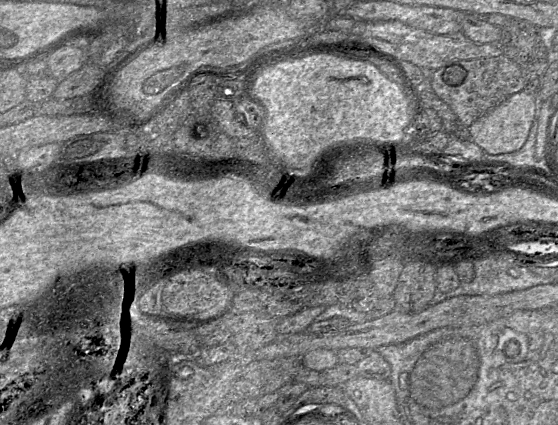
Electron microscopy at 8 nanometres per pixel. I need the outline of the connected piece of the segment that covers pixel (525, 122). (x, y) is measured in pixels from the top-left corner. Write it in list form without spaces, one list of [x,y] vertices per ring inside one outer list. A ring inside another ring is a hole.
[[[531,89],[510,95],[503,102],[476,119],[469,127],[471,141],[485,153],[498,155],[519,150],[526,142],[534,118],[539,117],[539,101]]]

